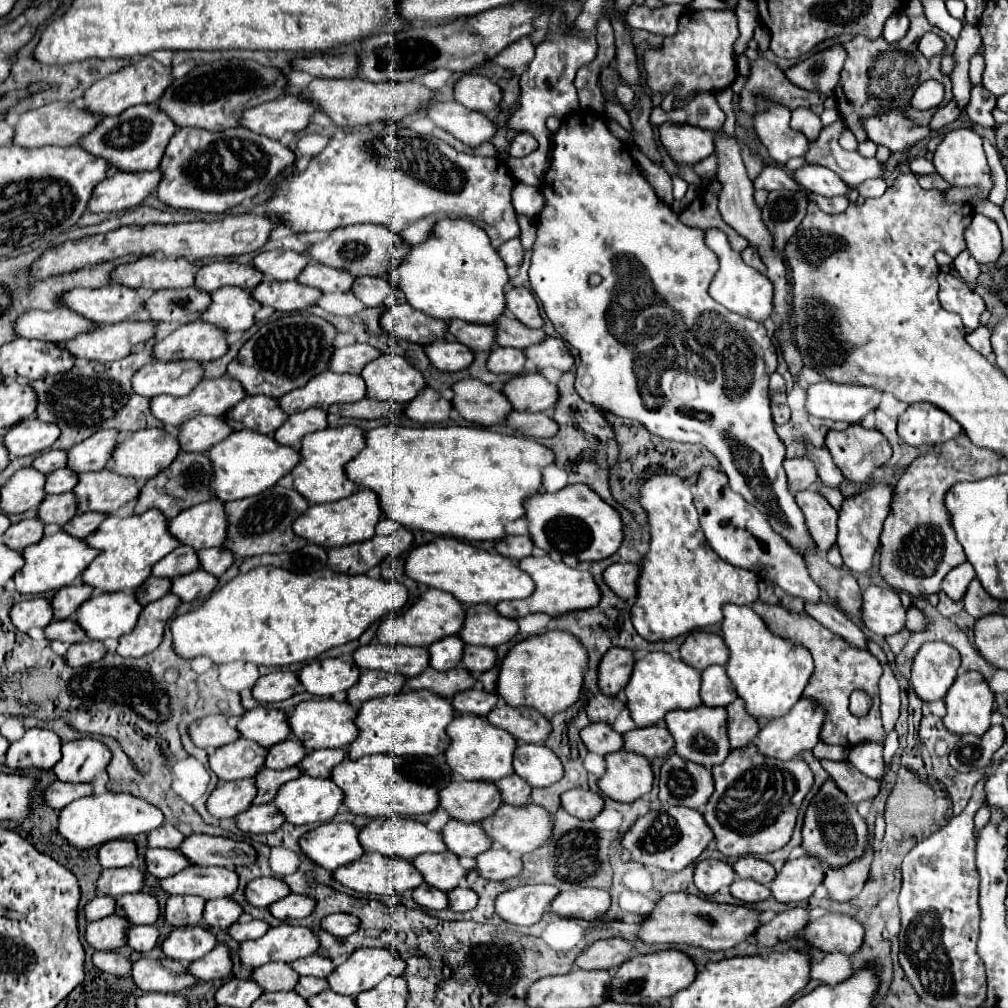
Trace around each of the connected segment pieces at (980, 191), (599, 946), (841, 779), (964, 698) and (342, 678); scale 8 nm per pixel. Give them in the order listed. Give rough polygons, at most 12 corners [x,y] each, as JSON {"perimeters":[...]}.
{"perimeters":[[[971,128],[943,136],[935,172],[955,188],[989,198],[991,168],[983,138]],[[623,938],[597,940],[575,960],[581,970],[615,970],[631,958]],[[821,760],[853,804],[873,800],[879,782],[849,762]],[[979,672],[959,676],[945,696],[953,734],[985,734],[993,692]],[[341,658],[303,666],[299,682],[313,696],[331,698],[359,680]]]}

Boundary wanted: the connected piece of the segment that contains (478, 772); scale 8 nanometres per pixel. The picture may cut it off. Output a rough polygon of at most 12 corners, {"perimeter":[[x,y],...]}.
{"perimeter":[[479,716],[447,726],[447,764],[469,782],[513,774],[517,740]]}

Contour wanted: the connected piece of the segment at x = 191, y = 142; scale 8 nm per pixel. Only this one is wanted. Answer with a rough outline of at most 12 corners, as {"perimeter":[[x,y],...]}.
{"perimeter":[[179,128],[155,196],[221,214],[293,162],[279,140]]}

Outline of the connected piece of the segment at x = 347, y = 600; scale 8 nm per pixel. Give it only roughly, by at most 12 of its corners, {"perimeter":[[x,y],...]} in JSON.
{"perimeter":[[275,566],[171,622],[173,650],[285,666],[359,638],[407,588]]}

